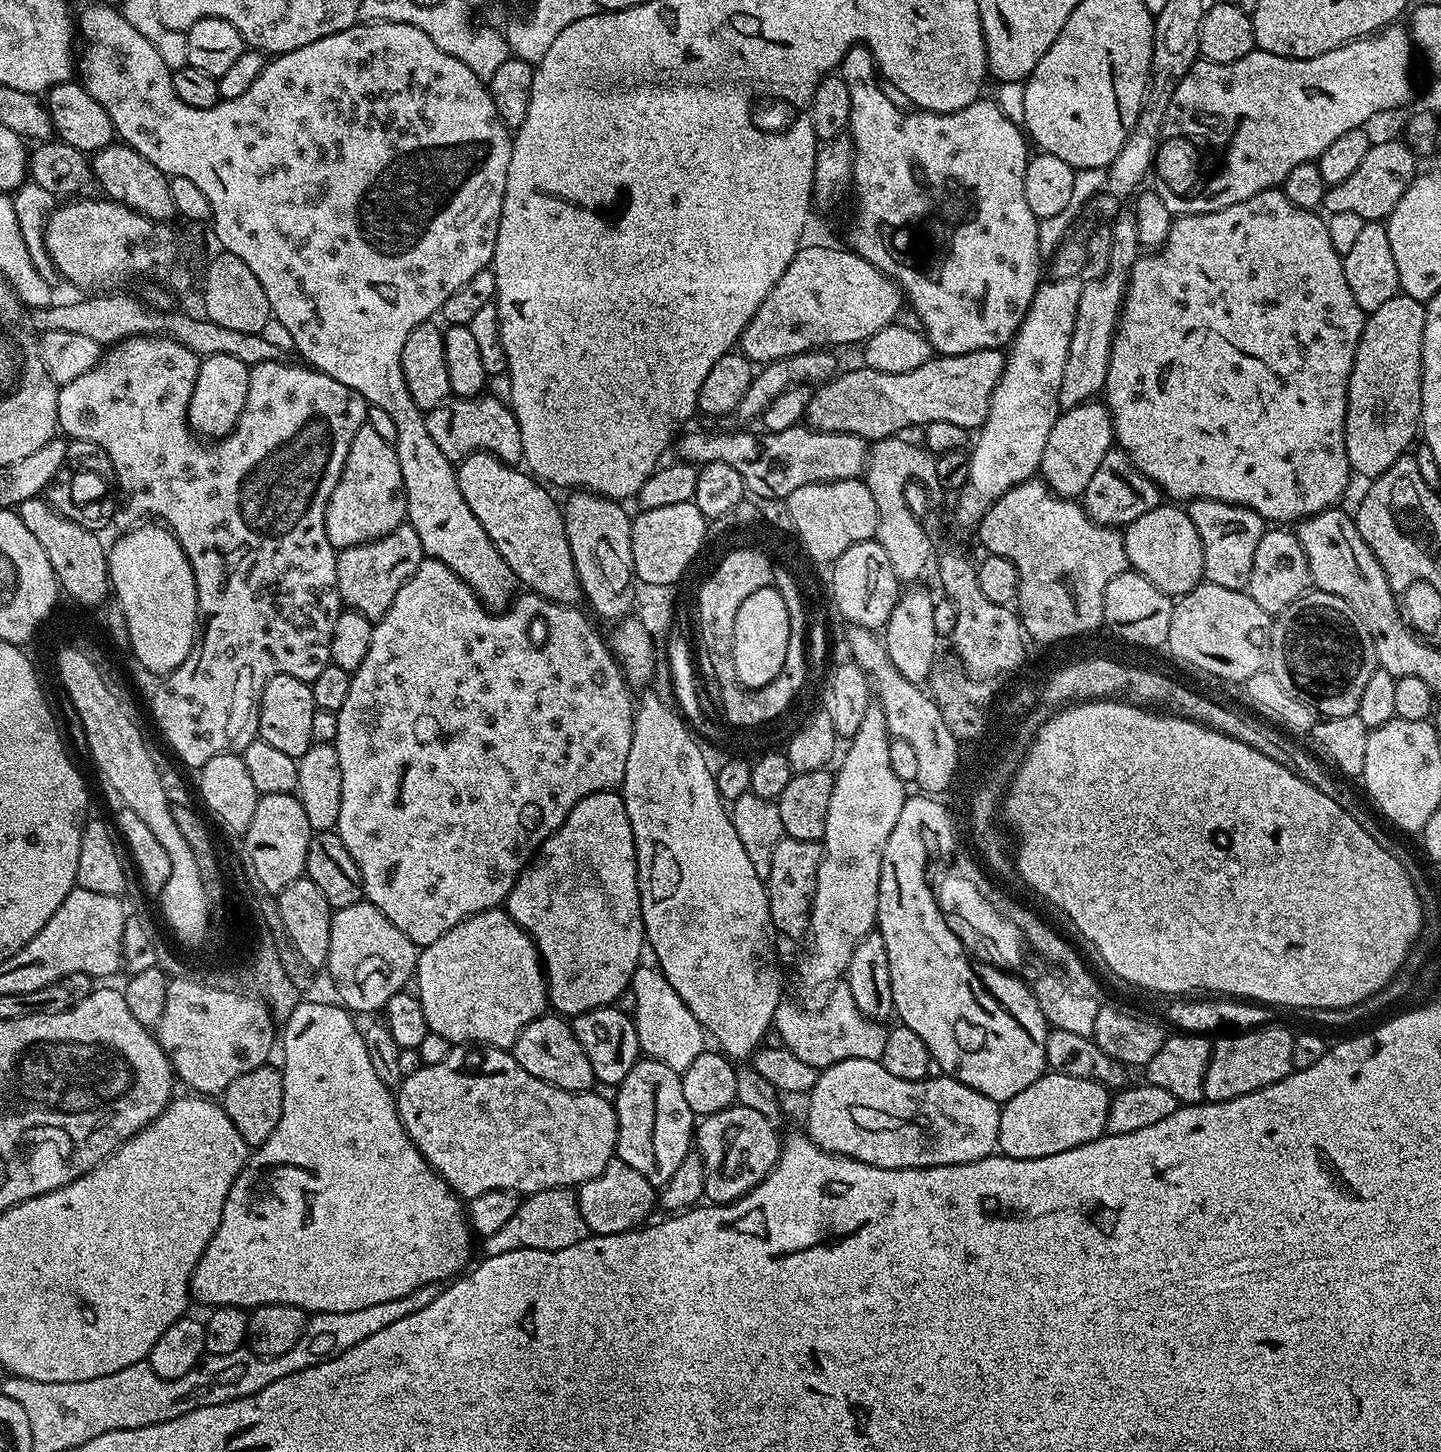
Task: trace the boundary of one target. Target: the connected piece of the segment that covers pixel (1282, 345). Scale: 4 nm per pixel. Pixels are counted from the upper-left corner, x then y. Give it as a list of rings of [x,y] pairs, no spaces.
[[[1279,187],[1267,188],[1254,194],[1254,198],[1246,202],[1226,206],[1217,212],[1176,216],[1172,221],[1168,241],[1159,250],[1141,255],[1132,263],[1132,271],[1128,274],[1128,287],[1124,290],[1124,302],[1120,306],[1120,322],[1116,325],[1116,333],[1112,335],[1112,349],[1102,400],[1112,415],[1115,443],[1127,452],[1129,460],[1142,475],[1160,487],[1165,497],[1173,496],[1176,499],[1173,501],[1176,502],[1221,500],[1227,504],[1241,504],[1244,508],[1254,510],[1266,522],[1272,523],[1273,520],[1276,523],[1273,525],[1276,526],[1288,526],[1293,522],[1306,520],[1341,503],[1340,499],[1348,488],[1348,476],[1350,477],[1344,437],[1348,379],[1366,319],[1366,314],[1360,309],[1358,302],[1354,302],[1350,286],[1346,286],[1343,260],[1336,264],[1340,304],[1204,304],[1204,280],[1212,280],[1212,276],[1224,276],[1224,280],[1248,280],[1248,284],[1252,284],[1252,280],[1260,280],[1260,272],[1264,272],[1264,276],[1276,276],[1272,268],[1284,268],[1284,264],[1280,264],[1276,256],[1288,256],[1288,252],[1292,252],[1292,244],[1296,244],[1296,236],[1300,236],[1300,248],[1304,248],[1304,236],[1308,236],[1308,244],[1316,244],[1316,240],[1324,236],[1324,252],[1328,252],[1328,226],[1323,215],[1316,215],[1320,214],[1294,206]]]

